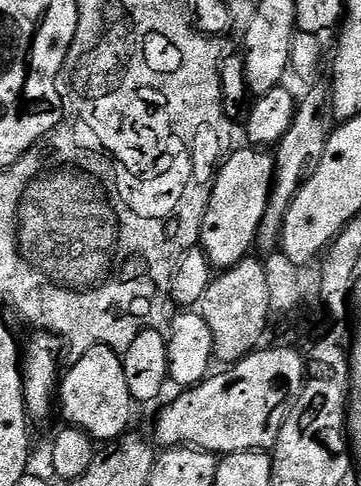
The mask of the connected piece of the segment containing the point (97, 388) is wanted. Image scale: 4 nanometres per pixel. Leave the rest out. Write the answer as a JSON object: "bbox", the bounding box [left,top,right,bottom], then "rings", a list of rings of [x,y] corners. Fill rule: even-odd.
{"bbox":[59,344,135,442],"rings":[[[100,344],[78,357],[73,364],[59,382],[59,414],[61,412],[68,425],[83,429],[99,442],[112,442],[124,435],[130,429],[131,412],[135,406],[127,387],[124,361],[120,353]]]}

